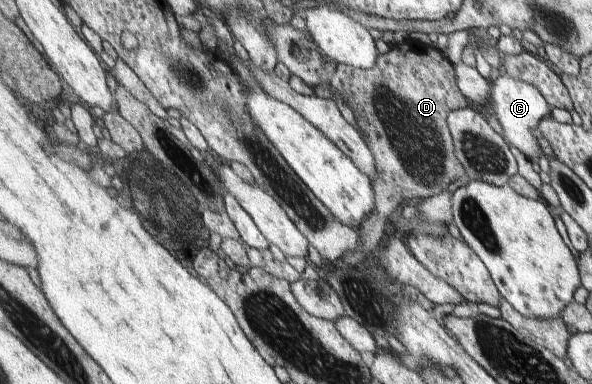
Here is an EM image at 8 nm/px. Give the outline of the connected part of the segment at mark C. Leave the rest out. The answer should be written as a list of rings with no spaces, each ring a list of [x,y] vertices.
[[[503,70],[493,73],[490,79],[493,85],[491,86],[491,102],[488,105],[494,110],[499,124],[502,126],[504,133],[502,136],[520,150],[526,158],[530,158],[529,160],[534,156],[540,156],[542,150],[540,150],[538,139],[532,132],[539,128],[539,124],[546,114],[550,114],[552,108],[549,102],[535,86],[518,80]]]

